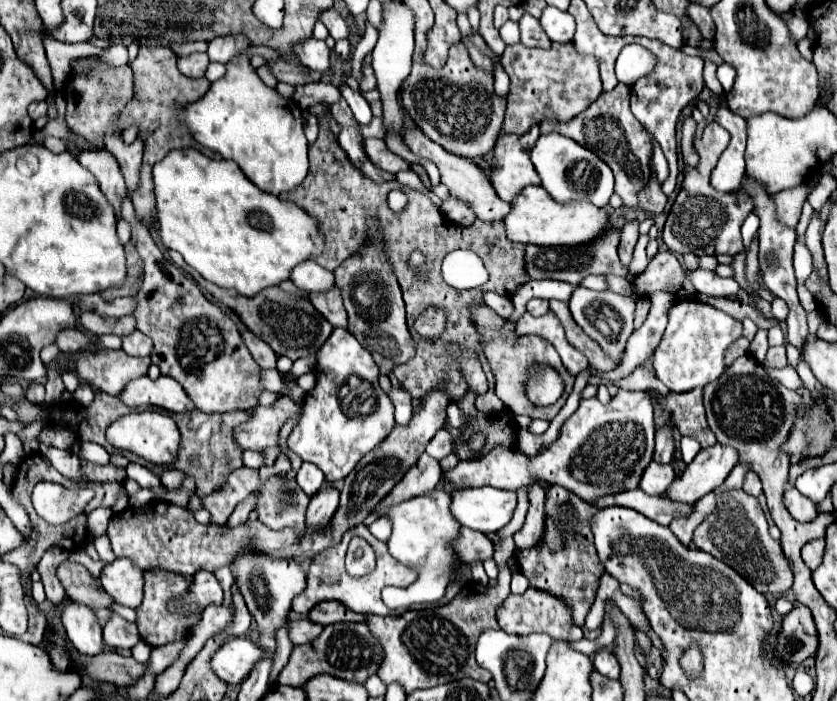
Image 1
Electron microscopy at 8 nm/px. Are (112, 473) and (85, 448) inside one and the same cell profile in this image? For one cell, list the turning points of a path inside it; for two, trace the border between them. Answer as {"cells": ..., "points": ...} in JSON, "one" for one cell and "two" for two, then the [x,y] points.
{"cells":"two","points":[[81,460],[88,460],[90,463],[95,463],[96,465],[107,465],[111,462]]}

